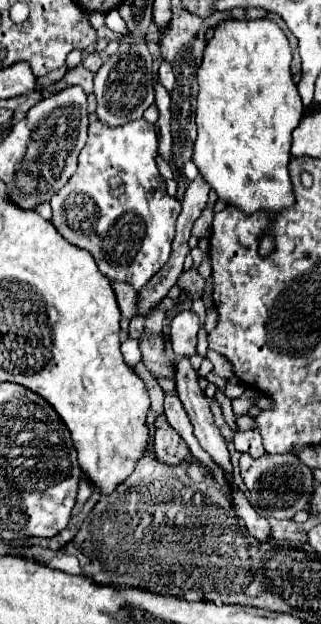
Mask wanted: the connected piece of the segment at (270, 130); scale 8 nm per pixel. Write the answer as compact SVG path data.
M229 19L219 23L211 41L205 47L205 59L197 71L199 95L195 109L197 123L197 141L193 149L193 163L199 167L203 179L217 193L217 197L245 211L253 213L269 213L271 217L279 211L291 207L295 203L293 183L289 175L289 147L291 147L291 131L299 125L303 117L303 103L297 91L297 85L291 75L291 49L285 33L277 27L277 23L269 19L255 21L237 21Z

